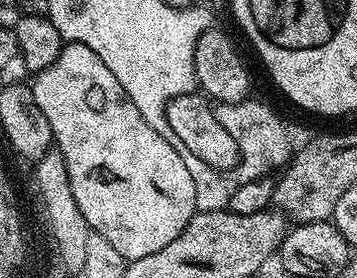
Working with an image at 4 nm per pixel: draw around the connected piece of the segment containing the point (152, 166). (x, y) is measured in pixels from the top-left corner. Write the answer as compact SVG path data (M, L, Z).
M65 42L58 57L54 57L54 65L35 72L33 79L36 80L31 80L30 86L34 101L38 101L38 109L42 109L46 121L50 121L55 150L60 151L66 161L74 201L78 201L78 209L82 209L89 228L106 237L125 261L147 257L170 245L197 212L193 178L178 157L178 149L138 113L138 105L134 105L126 89L118 85L118 77L114 77L114 73L102 65L98 53L86 49L86 45Z

